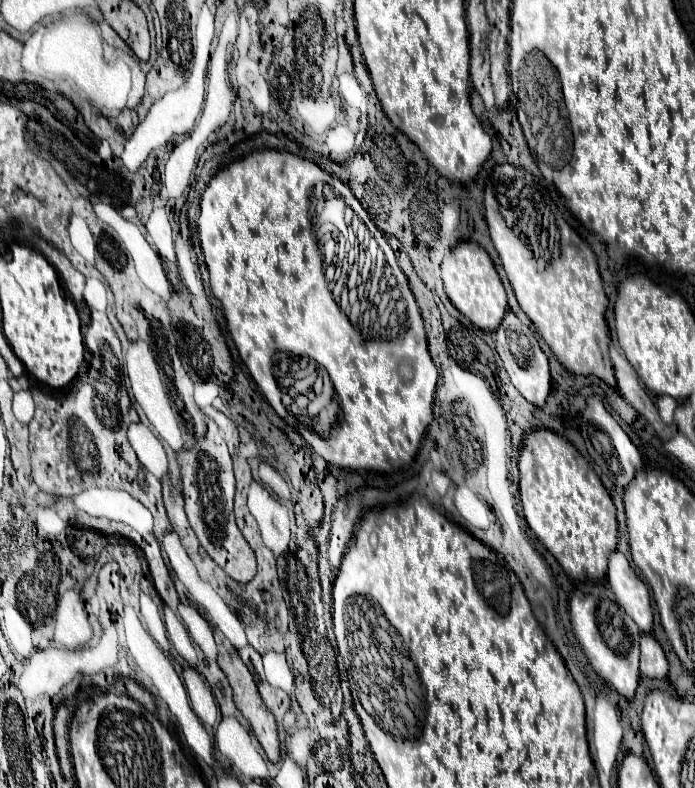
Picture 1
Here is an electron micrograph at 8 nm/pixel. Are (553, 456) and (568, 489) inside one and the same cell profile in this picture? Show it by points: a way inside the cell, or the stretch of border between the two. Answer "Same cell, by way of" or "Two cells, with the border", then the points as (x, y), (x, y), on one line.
Same cell, by way of (564, 474)

